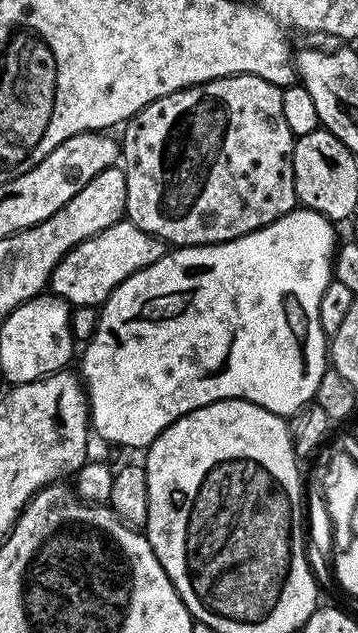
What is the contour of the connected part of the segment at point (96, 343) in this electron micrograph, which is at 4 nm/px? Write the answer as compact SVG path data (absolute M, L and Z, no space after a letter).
M296 207L281 219L232 241L172 248L161 259L157 259L157 263L129 275L129 279L118 285L103 302L98 310L97 327L82 346L81 380L87 394L89 425L94 436L96 433L115 445L143 451L153 443L153 439L157 439L157 435L161 435L161 431L165 431L165 427L169 427L169 423L209 403L248 401L284 419L290 418L301 406L312 404L317 383L321 383L323 373L329 368L329 339L321 331L321 315L317 315L317 307L321 307L321 295L325 295L325 287L329 287L333 279L333 258L337 248L335 229L336 226L325 215L312 209Z

